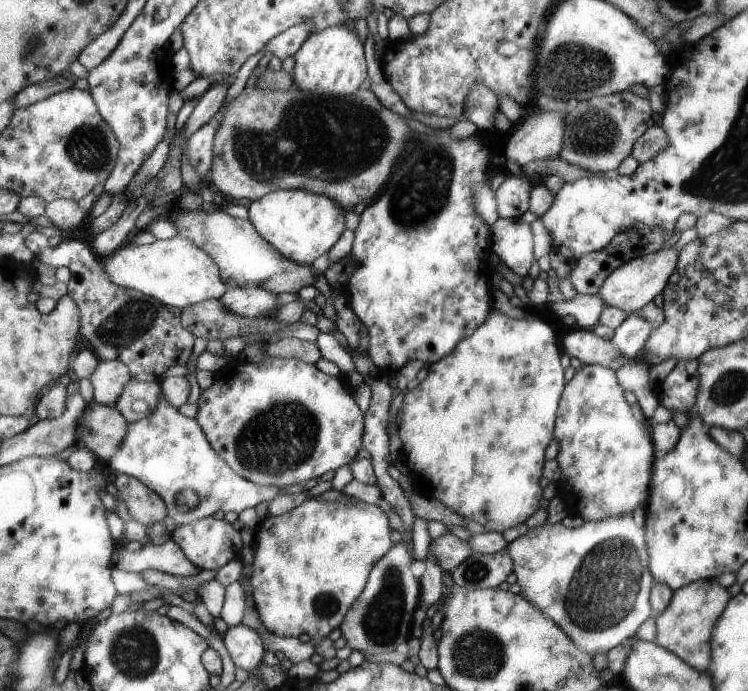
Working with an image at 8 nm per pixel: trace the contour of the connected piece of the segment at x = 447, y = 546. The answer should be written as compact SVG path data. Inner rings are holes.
M451 532L438 538L431 539L429 553L434 556L436 564L442 568L442 572L448 572L456 569L456 566L473 554L468 541L460 540Z

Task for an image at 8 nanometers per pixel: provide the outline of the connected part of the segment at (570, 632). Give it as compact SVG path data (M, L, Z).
M638 508L636 514L585 521L574 529L565 528L560 523L546 523L507 544L513 558L513 573L521 588L519 595L560 626L566 636L589 656L604 655L618 647L636 635L640 626L652 617L652 591L656 582L649 566L645 519L642 508Z

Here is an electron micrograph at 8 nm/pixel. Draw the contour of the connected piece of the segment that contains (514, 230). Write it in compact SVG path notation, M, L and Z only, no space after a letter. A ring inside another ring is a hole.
M496 220L493 225L493 252L498 254L512 273L528 275L534 264L534 234L530 224L521 220Z

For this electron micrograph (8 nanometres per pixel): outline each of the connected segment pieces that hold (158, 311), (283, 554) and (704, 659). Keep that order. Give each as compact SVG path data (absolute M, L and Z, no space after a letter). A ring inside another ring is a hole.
M76 238L66 240L55 248L49 247L38 260L56 268L62 265L70 268L73 277L69 282L69 296L81 309L82 339L99 360L120 360L129 366L133 379L157 383L170 367L187 364L196 342L182 321L184 310L114 284L90 243Z
M351 497L348 501L344 504L311 498L280 516L268 514L255 530L256 551L250 570L250 590L260 620L274 634L284 637L307 634L316 641L328 637L342 625L352 602L362 594L374 564L394 546L387 514L374 504Z
M696 580L686 587L674 589L668 608L656 616L656 639L654 642L669 649L698 672L708 672L713 665L712 639L717 621L729 605L730 594L716 580Z

